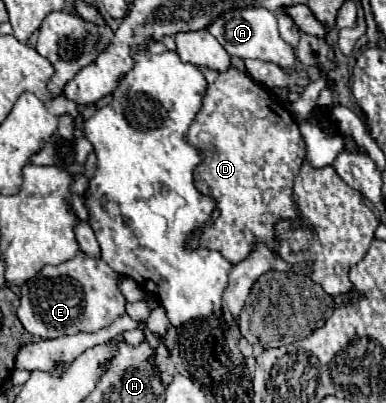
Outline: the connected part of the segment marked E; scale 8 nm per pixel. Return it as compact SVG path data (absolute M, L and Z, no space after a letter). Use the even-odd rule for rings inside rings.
M79 251L77 257L55 267L41 269L41 273L37 273L35 279L29 279L21 285L21 305L17 309L17 315L25 329L41 339L57 339L75 333L95 333L103 327L109 327L117 317L125 313L125 297L117 287L117 277L119 275L109 265L105 265L99 259L91 259Z

